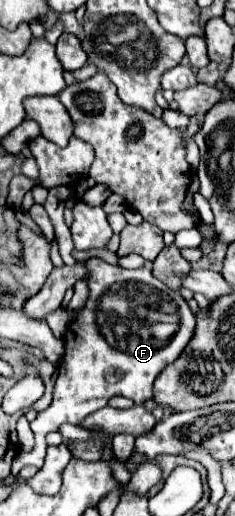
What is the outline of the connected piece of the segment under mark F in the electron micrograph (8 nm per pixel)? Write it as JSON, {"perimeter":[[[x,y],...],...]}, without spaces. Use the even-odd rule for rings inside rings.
{"perimeter":[[[96,257],[84,265],[88,267],[90,285],[88,303],[64,335],[66,355],[56,379],[54,399],[50,407],[40,411],[30,423],[38,449],[44,449],[44,437],[50,431],[58,431],[64,423],[80,425],[84,417],[106,407],[114,395],[128,397],[136,405],[142,405],[152,397],[152,385],[158,373],[162,373],[170,361],[176,361],[182,349],[186,349],[186,343],[190,343],[190,337],[194,337],[196,319],[188,303],[178,291],[158,281],[150,267],[122,269]],[[136,299],[152,299],[152,317],[170,317],[170,325],[158,323],[148,327],[138,321],[136,315],[132,315]]]}

